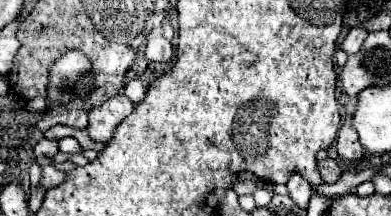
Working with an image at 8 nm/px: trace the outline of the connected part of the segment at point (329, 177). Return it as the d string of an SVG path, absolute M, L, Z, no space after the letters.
M325 158L319 162L319 174L323 178L325 184L333 184L337 182L337 162L331 158Z

